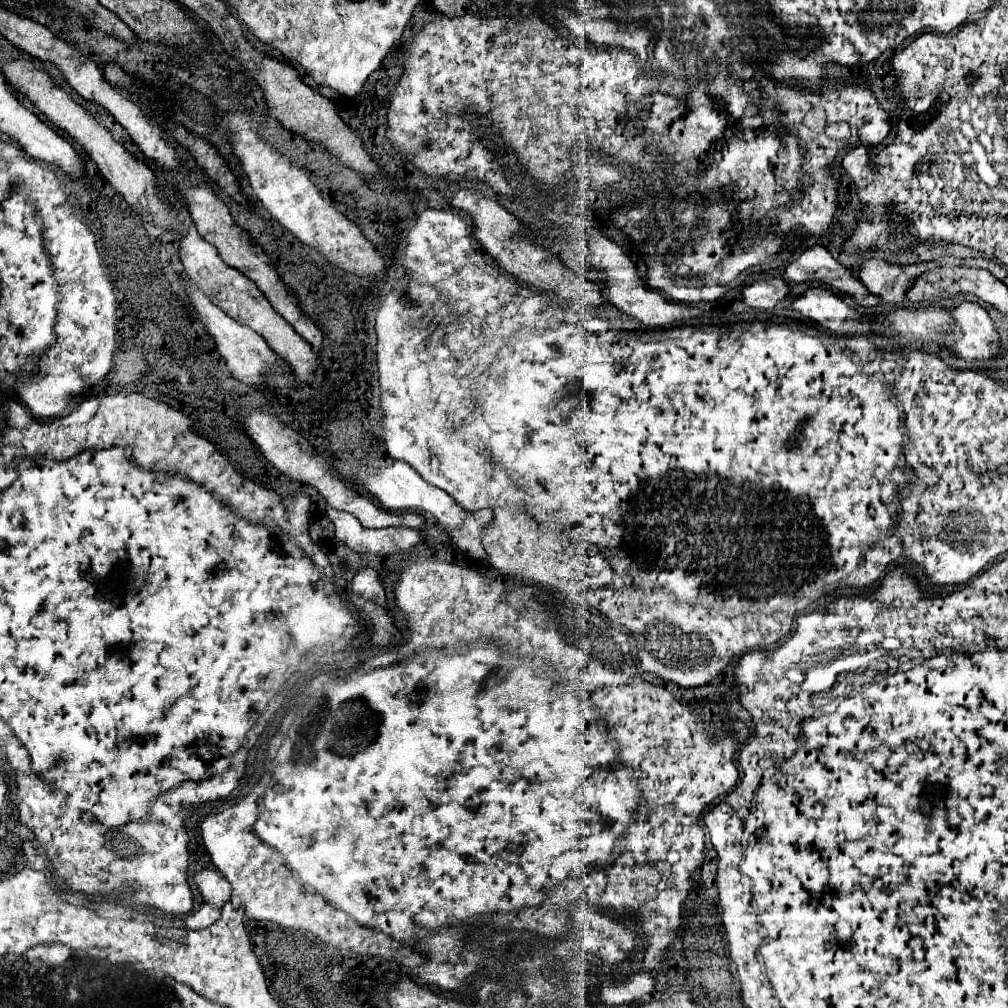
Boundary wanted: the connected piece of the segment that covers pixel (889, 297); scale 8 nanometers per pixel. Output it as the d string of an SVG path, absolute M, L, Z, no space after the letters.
M867 259L863 261L859 279L873 295L881 297L881 301L901 303L909 287L913 287L913 279L919 279L925 273L925 269L929 269L929 263L899 267L879 259Z

